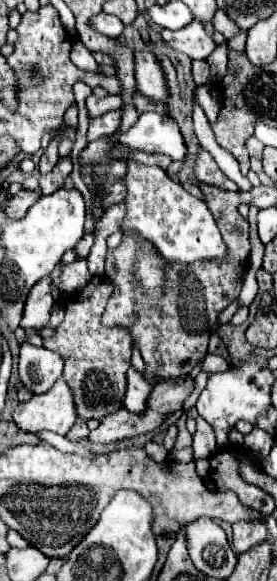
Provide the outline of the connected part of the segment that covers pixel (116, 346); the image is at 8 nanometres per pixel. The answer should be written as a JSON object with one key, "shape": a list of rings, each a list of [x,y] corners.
{"shape":[[[93,276],[91,282],[75,292],[65,304],[65,318],[53,338],[45,338],[45,348],[59,352],[65,360],[63,380],[71,388],[77,416],[83,420],[101,420],[123,406],[127,390],[127,370],[131,362],[131,340],[121,328],[105,328],[101,314],[111,296],[111,282],[105,276]]]}

